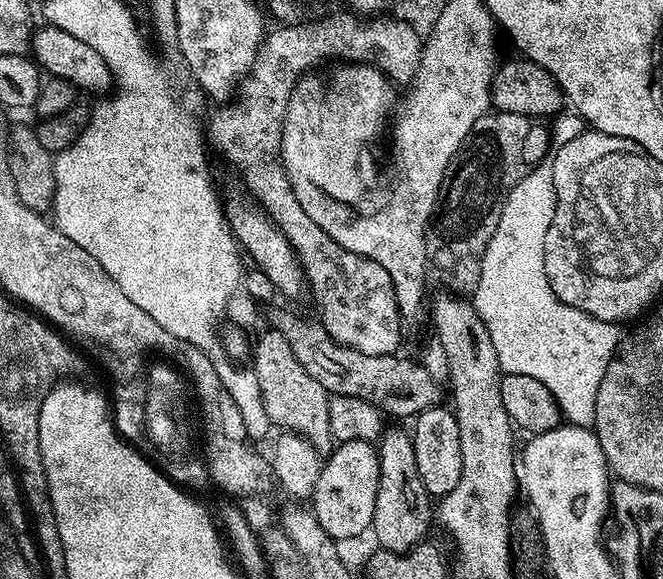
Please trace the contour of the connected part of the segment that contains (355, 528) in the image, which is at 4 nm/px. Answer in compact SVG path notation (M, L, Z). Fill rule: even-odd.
M357 440L337 443L332 455L323 461L320 477L310 497L310 510L318 522L322 522L322 530L326 530L333 540L352 540L371 529L379 477L380 454L375 443Z

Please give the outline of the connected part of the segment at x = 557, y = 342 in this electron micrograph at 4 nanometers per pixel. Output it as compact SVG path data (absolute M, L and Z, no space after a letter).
M545 162L526 174L526 178L522 178L522 182L510 190L502 206L502 218L498 218L498 230L494 230L494 238L490 238L490 246L486 246L486 254L482 258L482 274L478 278L474 303L476 313L490 334L490 342L494 342L494 354L498 354L501 373L517 372L527 374L529 378L538 378L538 382L542 382L542 386L546 386L546 390L550 390L558 402L560 415L567 423L577 428L592 428L598 388L602 386L606 366L610 366L612 355L622 339L621 325L599 320L577 308L571 308L558 298L558 294L554 294L546 278L544 243L555 209L554 174L551 163Z

